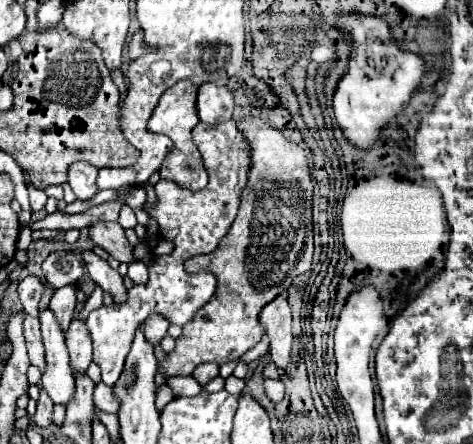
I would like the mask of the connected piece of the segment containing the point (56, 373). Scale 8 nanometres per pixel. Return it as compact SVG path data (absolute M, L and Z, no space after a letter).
M49 308L39 314L39 320L45 344L45 370L41 378L41 390L49 394L53 404L67 406L67 402L71 402L75 396L75 378L71 374L63 332Z

